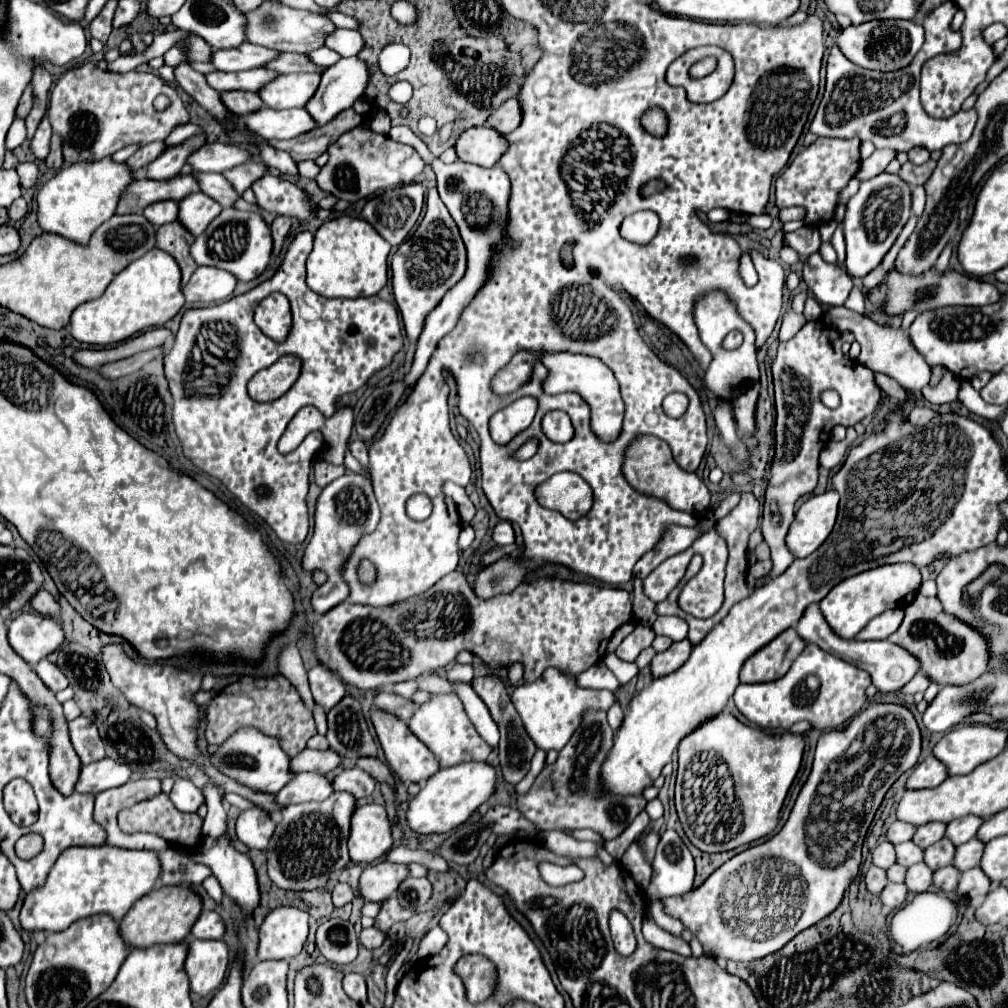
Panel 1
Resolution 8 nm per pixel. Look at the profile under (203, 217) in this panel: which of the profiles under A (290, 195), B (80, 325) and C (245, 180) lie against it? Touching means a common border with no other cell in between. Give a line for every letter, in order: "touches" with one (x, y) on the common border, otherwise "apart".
A: apart
B: apart
C: apart

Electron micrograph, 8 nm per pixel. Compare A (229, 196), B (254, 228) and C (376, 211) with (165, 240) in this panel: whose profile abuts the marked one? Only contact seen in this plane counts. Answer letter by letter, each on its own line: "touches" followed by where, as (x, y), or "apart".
A: apart
B: touches (189, 252)
C: apart

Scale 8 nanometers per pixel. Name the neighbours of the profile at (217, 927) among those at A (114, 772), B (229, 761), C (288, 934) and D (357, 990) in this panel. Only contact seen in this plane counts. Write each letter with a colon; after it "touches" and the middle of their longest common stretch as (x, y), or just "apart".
A: apart
B: apart
C: apart
D: apart

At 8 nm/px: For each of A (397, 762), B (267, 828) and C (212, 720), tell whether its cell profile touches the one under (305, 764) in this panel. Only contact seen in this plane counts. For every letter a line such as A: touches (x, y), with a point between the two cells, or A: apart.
A: apart
B: apart
C: touches (299, 752)

